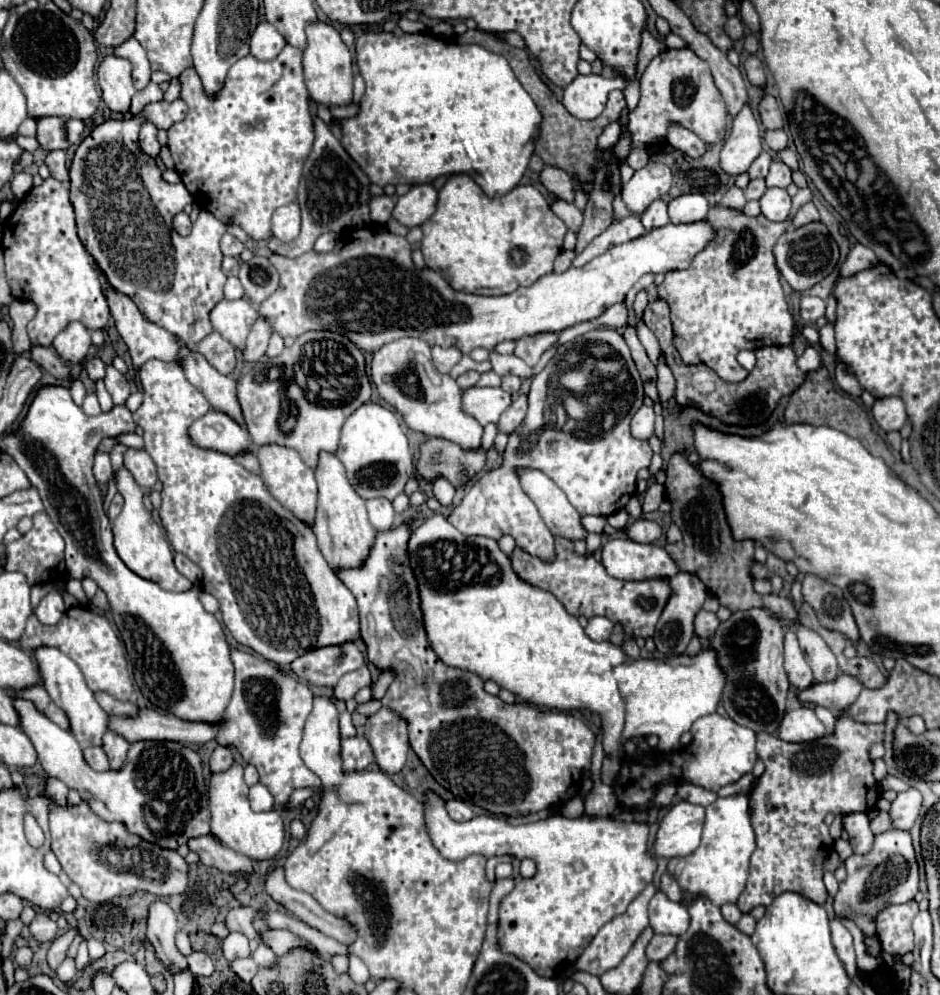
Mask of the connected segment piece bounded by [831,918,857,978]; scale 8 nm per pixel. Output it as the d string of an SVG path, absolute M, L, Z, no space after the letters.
M831 920L831 938L833 938L833 946L837 950L837 956L841 958L841 962L845 964L847 974L853 978L857 974L857 962L855 962L855 950L853 950L853 938L849 934L849 930L841 924L841 920Z

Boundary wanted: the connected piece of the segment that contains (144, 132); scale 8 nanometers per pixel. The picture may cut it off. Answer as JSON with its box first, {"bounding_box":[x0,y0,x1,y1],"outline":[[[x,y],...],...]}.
{"bounding_box":[139,122,159,158],"outline":[[[143,122],[141,124],[141,132],[139,132],[139,144],[143,148],[145,154],[149,154],[151,158],[159,156],[159,142],[157,142],[157,128],[151,122]]]}

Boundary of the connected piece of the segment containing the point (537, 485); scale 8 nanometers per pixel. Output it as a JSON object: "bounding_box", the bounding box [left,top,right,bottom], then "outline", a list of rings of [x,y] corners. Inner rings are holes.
{"bounding_box":[519,470,587,542],"outline":[[[521,470],[519,476],[525,494],[533,500],[555,538],[569,538],[571,542],[587,538],[587,530],[581,526],[581,514],[551,478],[539,470]]]}

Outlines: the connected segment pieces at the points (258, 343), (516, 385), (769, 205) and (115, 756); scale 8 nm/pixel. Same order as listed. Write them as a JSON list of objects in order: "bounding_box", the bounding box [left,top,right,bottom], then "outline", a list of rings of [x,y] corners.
[{"bounding_box":[243,320,271,364],"outline":[[[257,320],[255,326],[251,328],[247,340],[245,340],[245,350],[243,350],[243,360],[253,364],[265,356],[267,342],[271,336],[271,326],[265,320]]]},{"bounding_box":[501,376,521,394],"outline":[[[503,376],[503,384],[501,384],[501,388],[505,390],[505,392],[509,392],[509,394],[519,394],[519,388],[521,388],[521,378],[517,378],[517,376]]]},{"bounding_box":[759,188,791,222],"outline":[[[767,188],[765,194],[759,198],[759,204],[765,218],[773,222],[781,222],[789,216],[791,196],[783,188]]]},{"bounding_box":[103,732,131,770],"outline":[[[107,732],[107,734],[103,736],[103,750],[105,750],[105,754],[109,756],[109,762],[111,762],[111,768],[113,768],[113,770],[119,770],[119,768],[121,768],[121,764],[123,764],[125,758],[127,758],[129,746],[131,746],[131,744],[129,744],[123,736],[119,736],[117,732]]]}]

